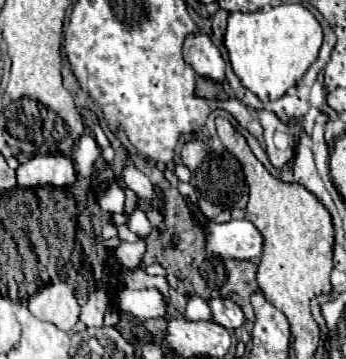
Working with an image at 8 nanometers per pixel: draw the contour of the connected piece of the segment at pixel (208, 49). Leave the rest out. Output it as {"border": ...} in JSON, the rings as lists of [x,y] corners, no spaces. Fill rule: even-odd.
{"border":[[[189,34],[183,44],[183,58],[195,68],[199,76],[211,78],[215,82],[225,80],[225,60],[207,34]]]}

